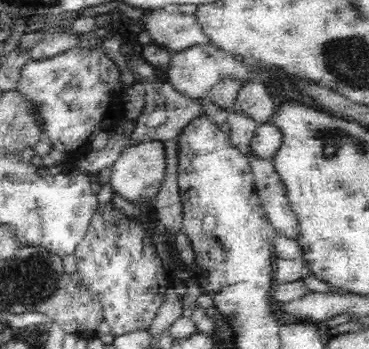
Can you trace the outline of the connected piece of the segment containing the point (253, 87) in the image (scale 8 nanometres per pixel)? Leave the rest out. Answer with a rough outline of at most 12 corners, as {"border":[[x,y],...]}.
{"border":[[263,80],[245,81],[226,113],[268,124],[275,105]]}

